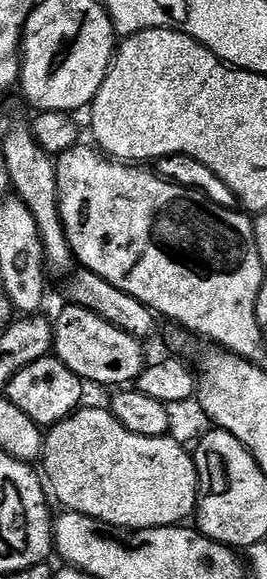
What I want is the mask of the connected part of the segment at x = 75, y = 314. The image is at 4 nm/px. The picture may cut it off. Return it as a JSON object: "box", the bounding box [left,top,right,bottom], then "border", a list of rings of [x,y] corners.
{"box":[53,303,147,387],"border":[[[70,303],[53,325],[53,349],[58,361],[63,362],[82,382],[94,381],[97,385],[125,387],[136,382],[147,365],[141,354],[142,342],[127,335],[119,327],[107,323],[84,305]]]}

